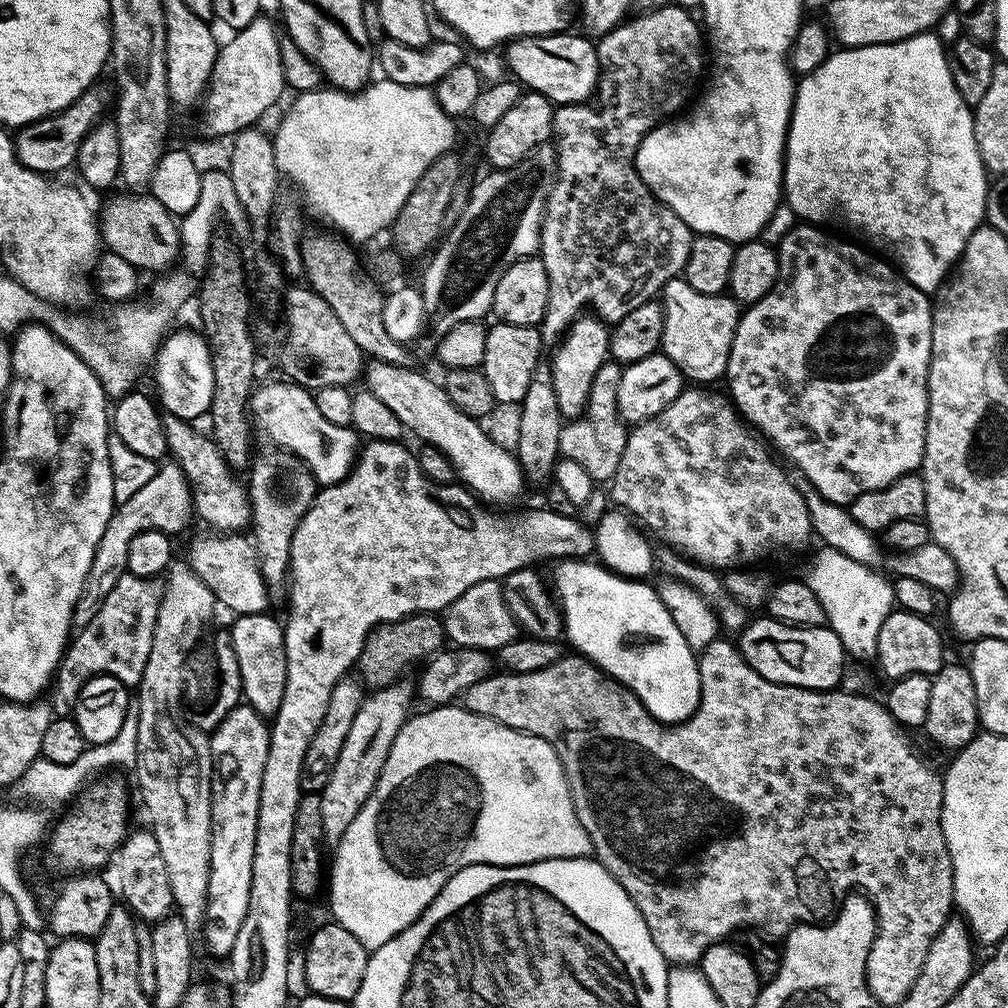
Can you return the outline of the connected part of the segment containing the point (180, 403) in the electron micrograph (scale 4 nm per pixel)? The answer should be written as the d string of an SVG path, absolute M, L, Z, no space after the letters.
M199 331L175 332L165 335L154 357L156 388L160 391L158 400L167 413L189 422L196 422L196 419L203 412L205 415L212 406L214 394L212 354L208 350L207 340Z

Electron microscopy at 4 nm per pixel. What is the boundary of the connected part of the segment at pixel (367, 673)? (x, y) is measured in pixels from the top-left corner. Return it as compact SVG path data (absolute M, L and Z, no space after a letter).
M416 612L389 624L380 624L366 638L358 661L358 676L369 689L375 690L395 684L405 675L411 664L419 665L445 647L444 622L439 615Z

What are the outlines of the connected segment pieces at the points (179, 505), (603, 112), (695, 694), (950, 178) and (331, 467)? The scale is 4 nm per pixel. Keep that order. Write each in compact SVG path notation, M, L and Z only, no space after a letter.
M175 462L161 463L156 469L154 478L150 478L150 482L146 482L146 486L138 490L138 494L131 496L125 504L119 505L113 511L110 522L96 547L88 577L84 579L84 589L76 603L76 612L72 615L73 625L77 629L84 628L86 622L90 622L90 618L96 613L97 606L114 588L114 582L118 582L118 578L124 575L128 567L128 544L135 536L155 528L160 532L177 534L176 532L182 531L187 526L188 519L193 519L193 516L192 488L184 477L184 472Z
M670 2L661 8L653 8L640 15L644 16L633 15L625 19L617 28L611 28L606 35L599 37L596 44L596 57L600 67L600 78L596 81L596 90L592 99L582 104L559 105L552 114L556 175L552 181L552 188L548 192L548 200L544 204L544 220L540 224L540 247L538 249L538 258L546 266L546 278L548 279L548 305L544 319L538 325L540 339L545 345L559 344L568 327L575 320L579 320L585 310L591 310L609 326L617 324L622 318L626 318L626 314L630 314L630 310L638 310L638 306L653 299L663 289L667 280L677 279L683 273L686 258L690 254L694 235L692 229L688 228L686 222L682 222L682 218L678 218L678 214L674 214L674 210L664 205L642 182L642 178L636 172L636 151L642 138L657 122L664 122L675 117L689 103L688 95L691 94L692 87L699 82L700 71L703 68L705 71L706 68L706 36L698 20L698 25L696 25L696 20L692 17L695 15L689 9L680 7L676 2Z
M591 559L561 560L555 565L556 573L550 576L555 599L564 618L563 635L573 644L575 651L592 664L597 664L606 675L625 684L635 694L642 706L663 724L681 724L696 713L700 704L701 665L698 656L687 644L686 638L675 624L670 612L660 600L659 591L643 579L630 580L610 571Z
M935 31L920 32L917 36L889 44L861 48L841 47L836 51L828 55L813 72L803 73L796 84L796 99L792 101L792 119L788 121L788 134L784 146L783 199L801 221L827 226L832 230L845 228L846 231L853 232L848 234L857 241L871 246L881 257L891 261L900 275L905 276L918 290L929 294L935 293L963 254L970 234L974 234L974 230L981 227L986 216L990 176L978 150L972 121L973 109L964 101L962 94L958 94L958 86L954 86L945 41L941 40Z
M283 382L284 384L264 384L255 389L250 401L250 419L255 431L260 432L269 440L271 447L276 450L283 449L285 452L292 452L300 459L300 463L305 464L311 470L312 477L317 485L327 486L337 484L348 477L352 471L353 464L358 459L358 449L362 440L355 428L351 426L334 426L334 422L329 422L327 418L322 418L322 413L316 405L316 397L307 388L301 388L299 384Z

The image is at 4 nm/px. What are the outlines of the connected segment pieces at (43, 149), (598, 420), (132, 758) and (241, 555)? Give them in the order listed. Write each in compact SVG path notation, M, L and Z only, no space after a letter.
M93 86L85 90L69 108L63 108L60 112L54 113L32 124L25 124L14 136L14 147L16 156L30 170L41 174L56 174L63 168L73 167L80 144L88 133L101 123L104 112L104 103L109 103L110 92L101 86Z
M605 360L598 374L594 374L583 416L569 419L560 435L561 457L578 462L594 482L611 481L618 470L618 462L622 462L622 450L626 450L630 428L618 414L618 385L622 382L623 373L624 368L615 360Z
M135 696L129 697L122 727L110 742L87 745L81 757L68 764L50 762L49 759L39 756L16 781L14 790L22 797L36 802L60 802L64 799L67 801L73 799L81 788L102 770L122 768L128 772L133 771L137 764L138 713L138 700Z
M208 534L200 536L188 548L186 562L210 586L216 595L217 605L226 607L232 614L245 616L258 614L269 606L270 589L260 572L260 560L256 557L256 545L244 534Z

